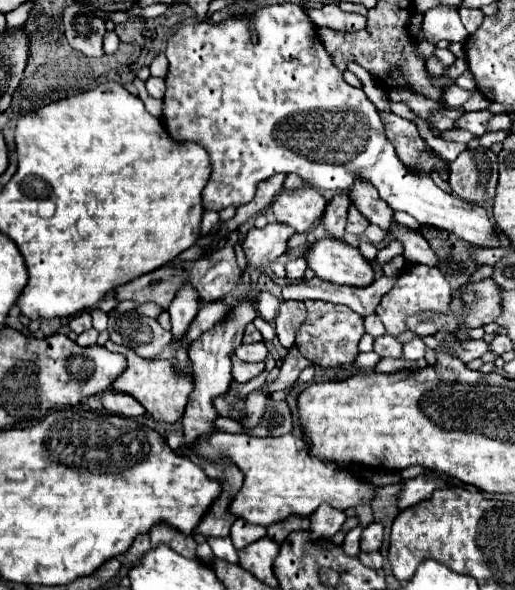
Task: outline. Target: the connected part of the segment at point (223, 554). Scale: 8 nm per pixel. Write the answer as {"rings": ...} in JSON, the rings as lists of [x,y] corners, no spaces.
{"rings":[[[229,537],[227,539],[209,539],[209,545],[211,545],[211,549],[213,549],[213,553],[215,553],[217,559],[223,559],[223,561],[233,563],[233,565],[239,563],[237,549],[233,547],[233,543],[231,543]]]}

